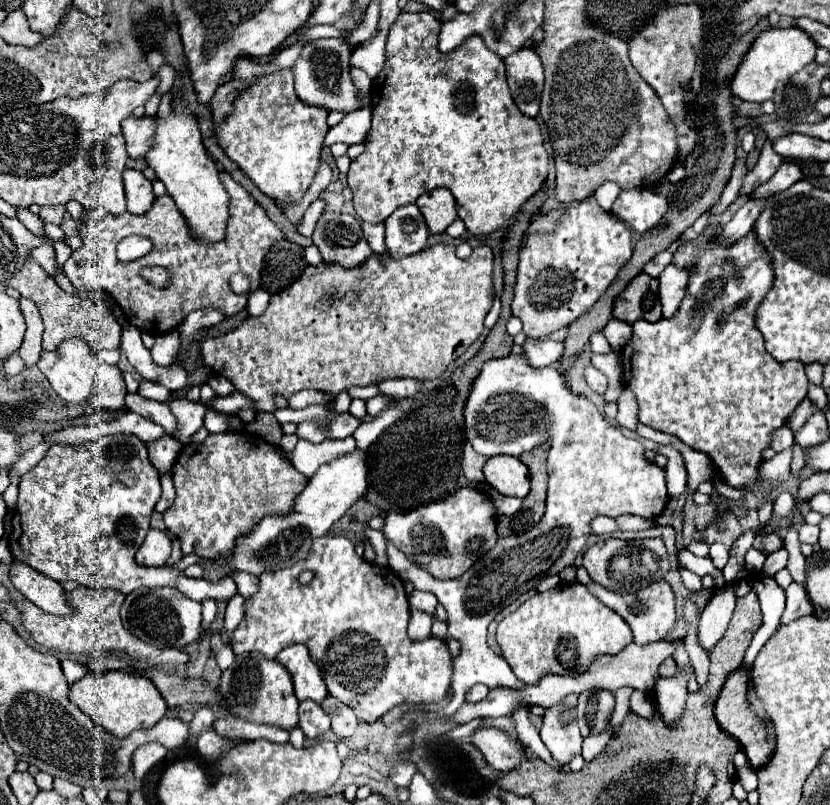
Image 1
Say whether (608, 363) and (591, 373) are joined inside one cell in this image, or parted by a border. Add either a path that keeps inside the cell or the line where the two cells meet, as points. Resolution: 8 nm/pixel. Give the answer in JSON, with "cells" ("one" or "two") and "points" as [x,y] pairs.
{"cells":"two","points":[[592,365],[594,365],[598,370],[600,370],[600,372],[603,372],[608,377],[608,389],[604,396]]}

